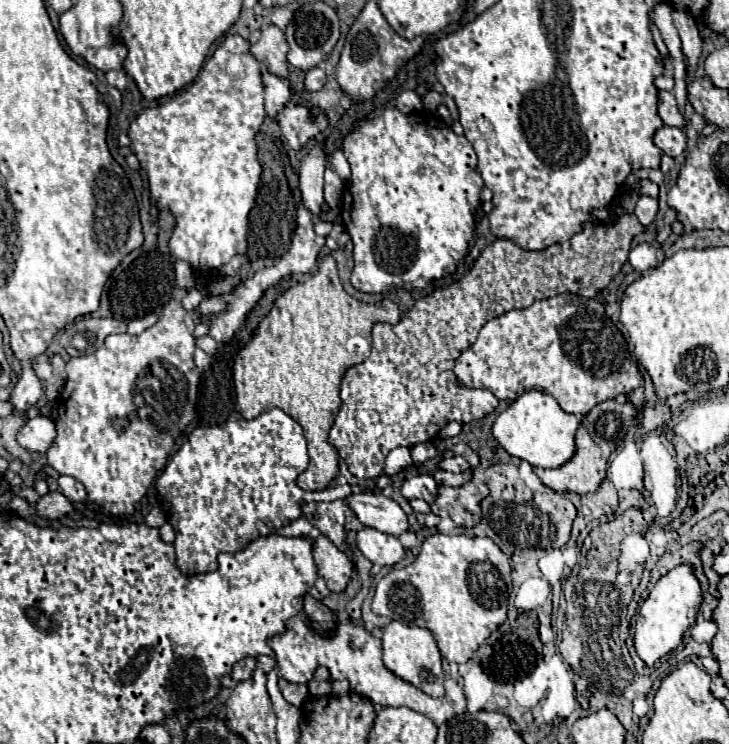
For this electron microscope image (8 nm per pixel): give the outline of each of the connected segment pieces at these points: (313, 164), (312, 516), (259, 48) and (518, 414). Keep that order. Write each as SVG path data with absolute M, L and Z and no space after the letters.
M314 146L300 166L302 204L314 218L320 218L320 214L322 214L322 204L324 204L324 196L322 196L324 180L322 180L322 176L324 176L324 168L326 168L324 150L322 150L322 146Z
M344 500L334 502L312 502L304 504L304 518L308 518L324 536L328 536L340 550L348 552L346 534L344 534Z
M268 26L262 30L262 36L256 44L250 46L250 54L270 72L280 78L288 78L288 42L280 28Z
M530 390L496 416L492 432L510 456L526 460L538 468L560 468L576 452L574 436L578 426L580 420L574 414L566 414L550 394Z

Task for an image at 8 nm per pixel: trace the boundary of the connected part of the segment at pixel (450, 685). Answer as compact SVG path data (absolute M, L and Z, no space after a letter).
M296 616L288 622L288 630L284 634L268 638L268 646L276 654L276 666L278 666L280 678L284 678L288 682L308 684L316 666L326 666L330 670L332 680L348 680L350 688L356 694L372 700L374 704L380 704L384 708L386 706L412 708L412 710L428 716L436 726L444 724L448 718L462 714L466 710L466 696L464 696L462 688L458 686L458 682L454 682L452 678L445 680L446 694L442 698L432 698L432 696L424 694L410 682L404 682L396 674L392 674L382 662L380 640L374 638L370 632L366 632L362 626L352 624L352 622L346 624L346 622L338 620L338 628L328 638L322 638L322 636L316 636L308 628L308 622L304 616Z

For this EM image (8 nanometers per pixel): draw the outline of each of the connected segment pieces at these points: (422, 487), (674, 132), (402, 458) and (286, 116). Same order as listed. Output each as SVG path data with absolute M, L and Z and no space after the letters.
M416 474L402 484L402 496L406 500L422 498L428 504L432 504L436 500L436 490L438 490L438 484L430 474Z
M662 126L656 134L654 134L654 144L668 156L676 158L686 150L686 134L680 128L672 128L672 126Z
M396 448L388 454L386 462L384 462L384 474L386 476L394 476L398 474L402 468L408 468L412 464L410 458L410 448Z
M286 106L278 116L276 122L282 128L282 134L292 150L302 150L310 140L320 138L322 132L328 128L328 116L318 106Z

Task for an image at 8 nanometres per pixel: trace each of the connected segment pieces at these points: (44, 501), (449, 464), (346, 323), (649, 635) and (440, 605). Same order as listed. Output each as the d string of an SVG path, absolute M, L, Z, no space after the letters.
M48 492L36 504L36 512L44 518L50 518L50 520L68 514L70 510L74 510L74 506L62 492Z
M453 456L452 458L442 459L435 470L443 469L457 474L468 468L470 468L470 465L462 456Z
M328 254L314 276L278 296L254 338L236 354L234 388L242 416L252 420L270 408L280 408L304 428L310 466L298 476L302 490L324 490L338 476L340 458L328 442L328 432L342 406L342 376L350 366L368 358L372 326L378 322L396 324L398 320L400 308L389 299L365 303L346 294L336 272L336 260Z
M680 564L672 568L668 574L664 574L650 590L650 596L642 604L636 618L634 646L638 656L646 664L654 664L658 658L674 650L682 642L682 636L690 628L690 624L696 622L700 604L702 604L702 588L698 578L694 576L692 564Z
M434 534L424 540L422 552L418 554L414 564L402 570L392 570L378 582L376 594L372 600L372 610L390 620L428 628L436 638L436 644L442 656L446 660L460 664L474 658L480 644L500 624L504 624L510 592L512 592L510 562L508 562L508 556L496 546L496 542L492 542L490 538L470 538L464 534L460 536Z

